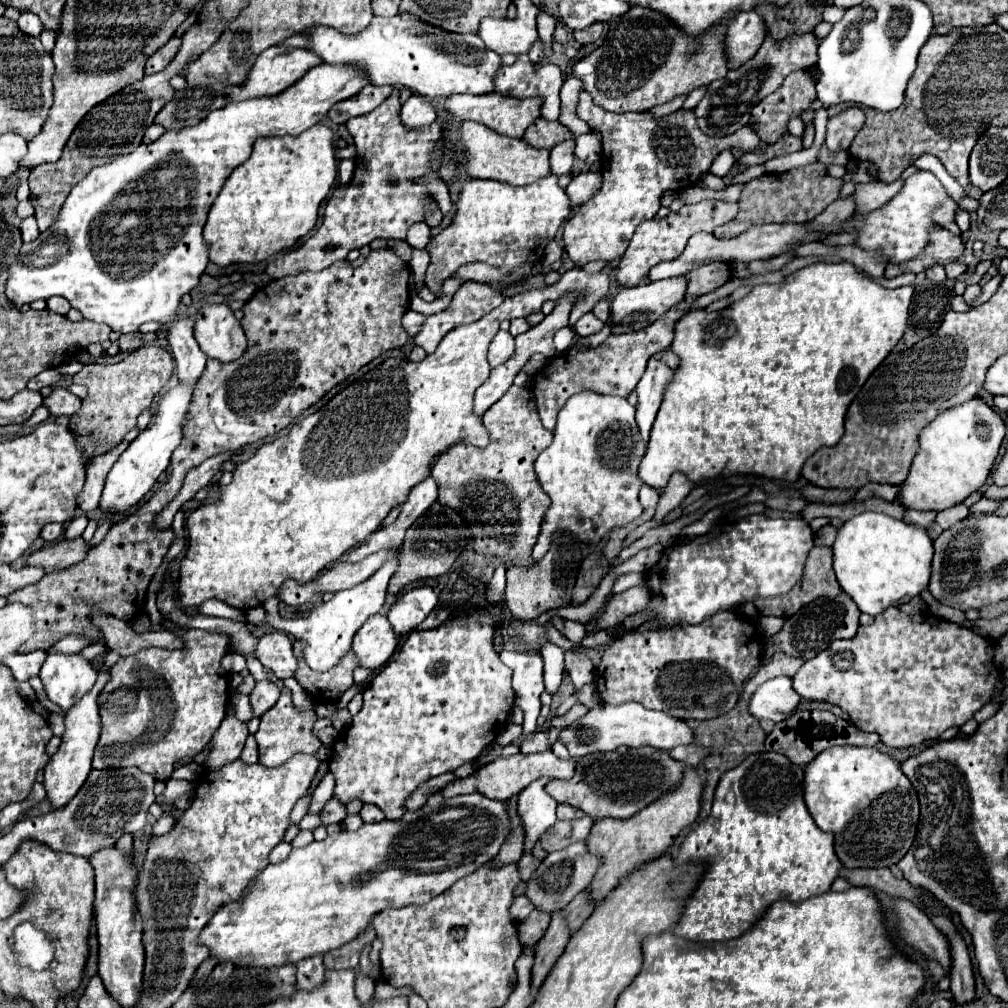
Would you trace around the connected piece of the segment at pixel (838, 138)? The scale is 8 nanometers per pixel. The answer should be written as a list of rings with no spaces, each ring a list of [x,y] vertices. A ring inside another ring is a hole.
[[[849,108],[845,112],[841,112],[839,116],[831,118],[827,122],[827,148],[837,152],[837,150],[849,150],[855,134],[859,132],[859,128],[865,122],[865,114],[857,108]]]

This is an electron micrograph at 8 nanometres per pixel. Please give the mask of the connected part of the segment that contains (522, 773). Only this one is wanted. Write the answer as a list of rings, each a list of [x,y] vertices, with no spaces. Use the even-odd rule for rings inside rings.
[[[551,750],[547,752],[539,752],[539,754],[515,754],[515,756],[507,756],[507,758],[497,758],[493,762],[489,762],[487,766],[479,768],[475,774],[471,774],[469,778],[461,778],[451,782],[447,788],[443,788],[443,796],[453,798],[457,794],[485,794],[491,796],[495,800],[509,800],[511,796],[517,796],[521,790],[525,790],[533,780],[545,776],[545,778],[561,778],[561,780],[571,780],[575,774],[575,760],[561,760],[557,758]]]

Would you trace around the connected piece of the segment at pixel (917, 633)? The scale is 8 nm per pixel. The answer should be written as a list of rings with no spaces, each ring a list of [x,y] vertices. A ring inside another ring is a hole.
[[[889,608],[887,612],[883,612],[881,616],[877,616],[871,626],[861,626],[857,630],[857,636],[853,640],[849,640],[849,642],[845,640],[845,650],[843,652],[833,652],[831,648],[827,648],[819,656],[815,656],[813,660],[807,660],[803,664],[803,668],[799,668],[799,672],[795,674],[793,688],[795,688],[795,692],[803,700],[809,700],[809,702],[827,702],[827,704],[839,706],[841,710],[845,710],[849,714],[849,722],[855,728],[861,728],[863,732],[877,732],[881,736],[881,742],[885,746],[889,746],[889,748],[909,748],[909,746],[921,744],[925,740],[935,740],[941,732],[945,732],[951,726],[965,724],[967,720],[973,718],[973,714],[981,706],[985,706],[991,700],[991,696],[995,692],[995,686],[997,686],[997,682],[1001,680],[1001,674],[1003,674],[1003,670],[995,664],[993,656],[995,656],[995,642],[993,640],[987,640],[987,638],[983,638],[979,634],[975,634],[971,628],[965,628],[965,626],[959,626],[959,624],[953,624],[953,622],[947,622],[947,620],[937,618],[937,616],[931,616],[931,614],[905,614],[899,608]]]

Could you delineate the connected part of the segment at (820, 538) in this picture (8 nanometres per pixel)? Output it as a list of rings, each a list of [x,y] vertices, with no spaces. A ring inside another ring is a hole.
[[[827,524],[827,526],[823,526],[823,528],[815,534],[815,544],[817,544],[817,546],[833,546],[835,538],[837,538],[837,528],[831,526],[831,524]]]

